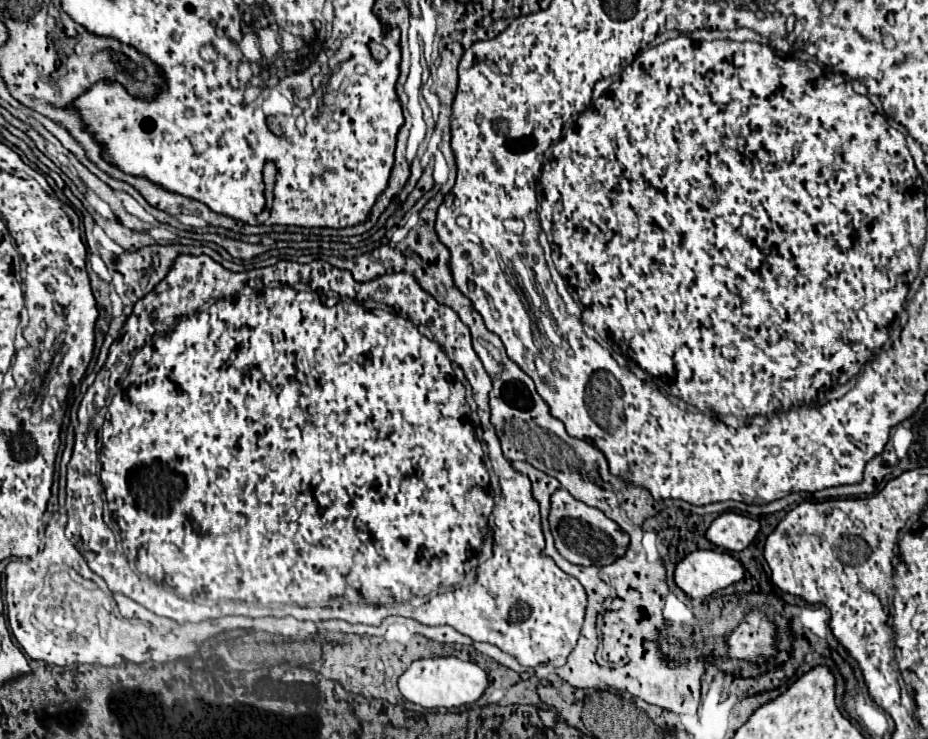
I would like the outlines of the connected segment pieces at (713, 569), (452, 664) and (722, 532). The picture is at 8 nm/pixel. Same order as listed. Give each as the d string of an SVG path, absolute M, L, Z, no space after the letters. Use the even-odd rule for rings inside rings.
M696 550L678 562L674 580L692 600L712 596L716 590L740 582L746 568L724 550Z
M426 658L416 660L400 676L398 688L402 696L414 704L420 704L426 710L432 708L458 708L464 704L476 702L488 688L488 672L474 662L462 662L458 658Z
M726 512L712 522L712 526L706 532L706 538L712 544L722 546L730 552L740 552L752 544L758 532L760 532L758 520L736 512Z

